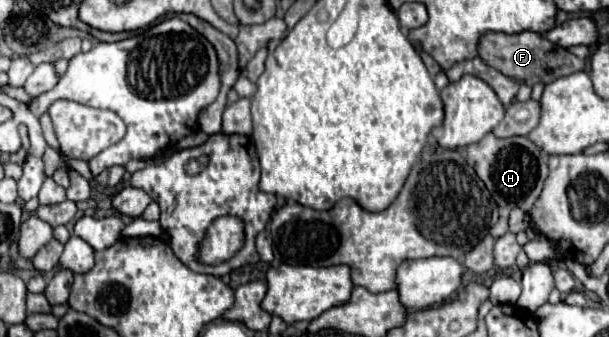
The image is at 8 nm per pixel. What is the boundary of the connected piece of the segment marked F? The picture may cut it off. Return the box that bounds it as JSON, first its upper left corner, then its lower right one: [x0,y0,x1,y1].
[477,32,585,86]

